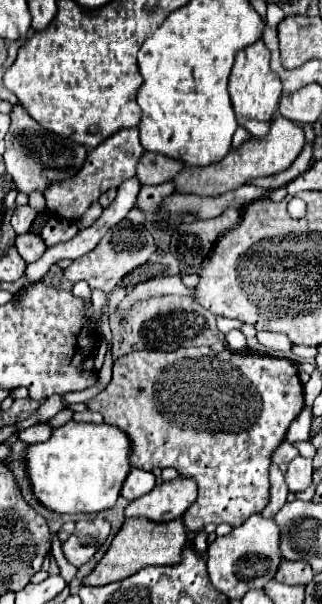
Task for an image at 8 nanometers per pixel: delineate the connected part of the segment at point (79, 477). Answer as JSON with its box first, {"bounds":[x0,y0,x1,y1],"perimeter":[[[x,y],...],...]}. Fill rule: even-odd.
{"bounds":[25,421,131,513],"perimeter":[[[75,421],[55,429],[49,441],[31,445],[25,453],[35,497],[55,513],[97,513],[113,507],[131,471],[129,457],[131,439],[119,427]]]}

